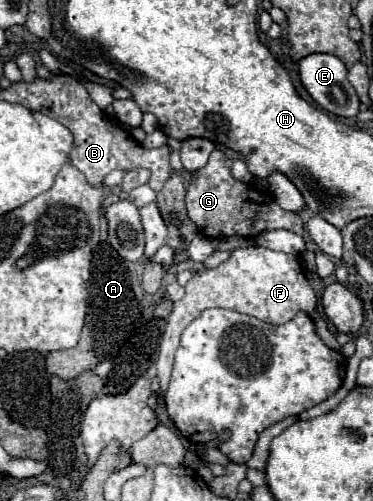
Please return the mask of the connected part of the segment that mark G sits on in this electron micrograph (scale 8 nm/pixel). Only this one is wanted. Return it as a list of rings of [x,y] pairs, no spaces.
[[[214,150],[210,154],[210,160],[204,168],[196,170],[190,178],[188,190],[186,190],[186,208],[190,220],[198,226],[200,234],[206,238],[226,238],[226,236],[238,236],[238,238],[250,238],[268,232],[268,230],[290,230],[294,234],[304,234],[304,224],[298,214],[286,214],[278,204],[272,200],[270,194],[261,194],[254,190],[250,184],[234,180],[230,174],[230,160],[224,156],[222,150]]]

